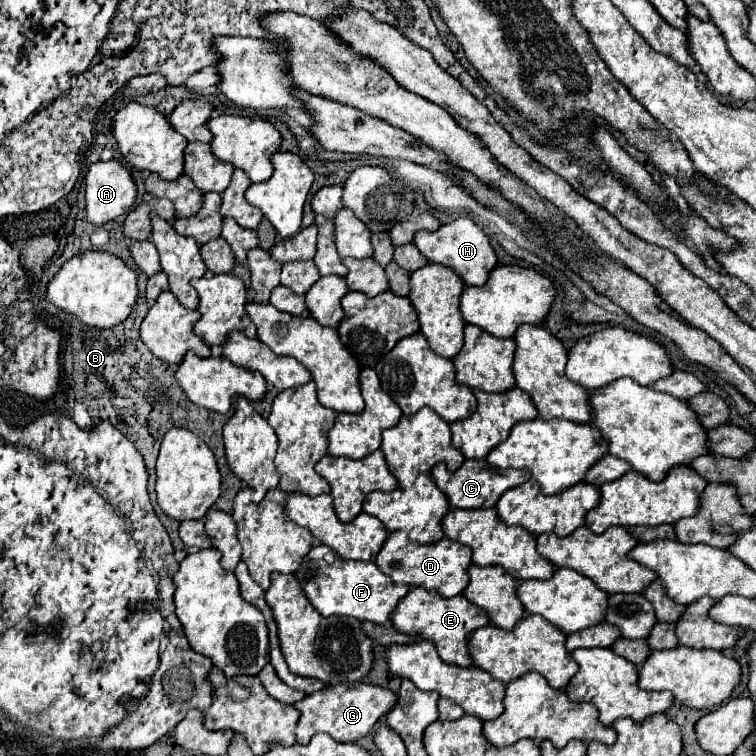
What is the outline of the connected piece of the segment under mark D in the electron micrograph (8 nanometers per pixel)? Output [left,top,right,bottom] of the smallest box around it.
[376,533,472,597]

